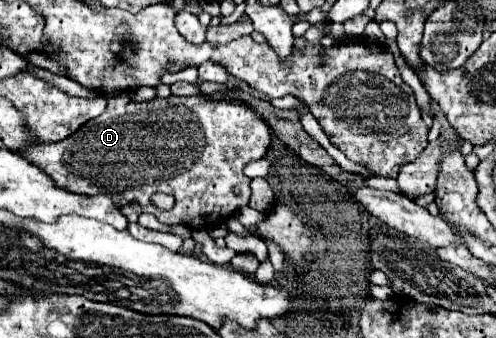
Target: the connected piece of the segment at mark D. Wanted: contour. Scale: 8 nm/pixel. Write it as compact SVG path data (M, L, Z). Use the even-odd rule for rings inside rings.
M120 92L120 94L112 94L106 98L108 100L108 106L104 110L104 114L100 114L98 118L92 118L90 122L86 122L76 134L72 134L70 138L58 142L58 144L34 144L34 146L28 146L20 152L20 156L24 156L28 162L36 164L38 168L42 168L44 172L48 172L48 176L52 176L52 180L60 186L60 188L66 188L70 192L78 192L78 194L106 194L114 200L114 204L118 208L126 206L128 202L138 202L142 206L142 212L150 212L154 214L162 224L186 224L188 228L206 228L212 224L222 224L224 220L228 220L238 208L246 206L248 200L250 200L250 178L244 176L244 166L252 160L260 160L264 154L266 154L266 148L270 146L270 130L266 126L266 122L262 120L262 116L252 110L250 106L246 106L244 102L240 100L214 100L214 98L206 98L206 96L188 96L188 98L180 98L180 96L168 96L168 98L154 98L154 100L148 100L148 102L134 102L126 92ZM156 192L166 192L166 194L172 194L176 198L176 204L172 210L168 212L162 212L158 210L156 206L152 206L150 198L152 194Z

